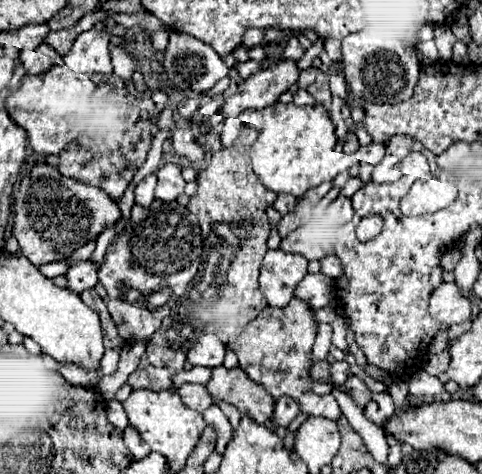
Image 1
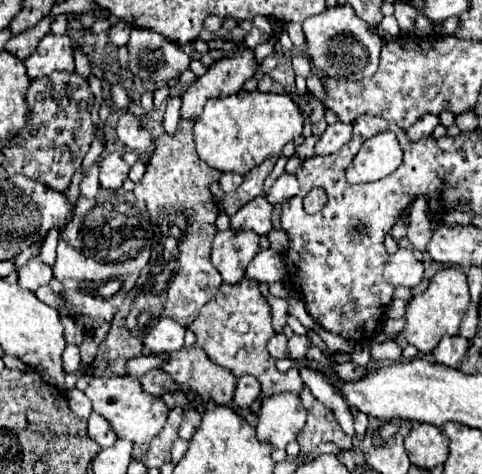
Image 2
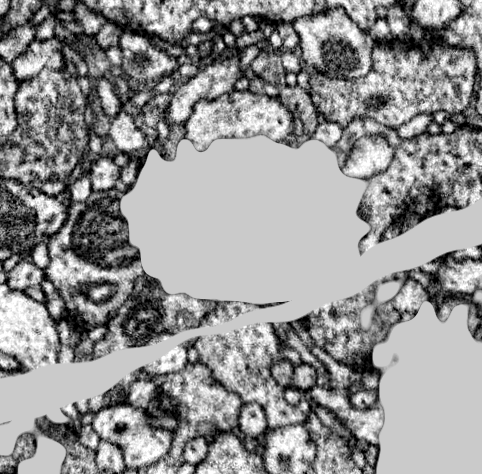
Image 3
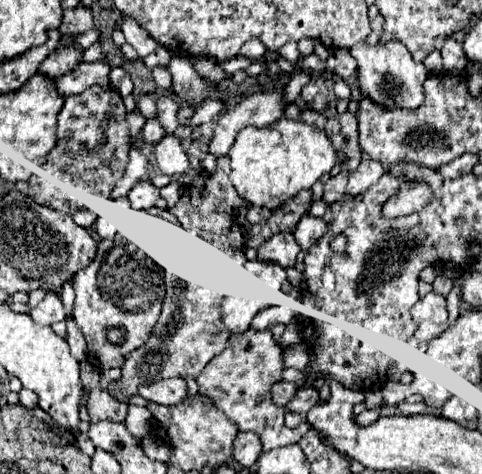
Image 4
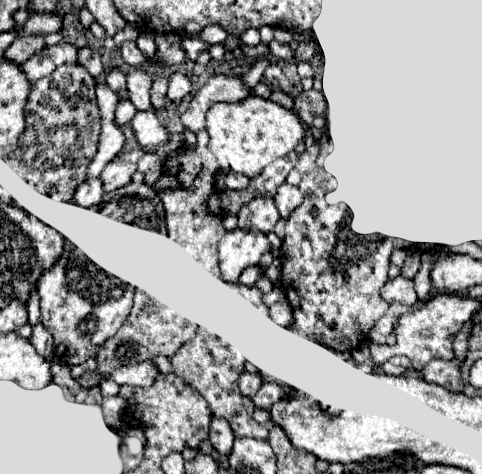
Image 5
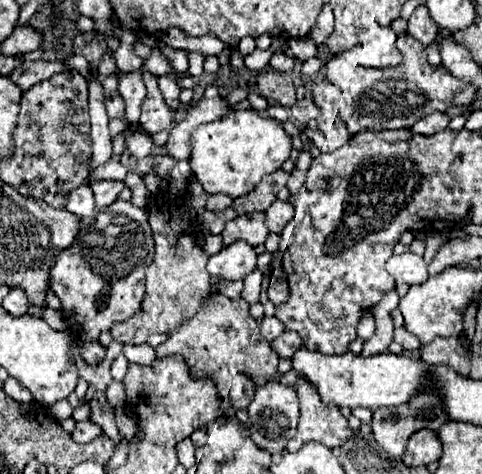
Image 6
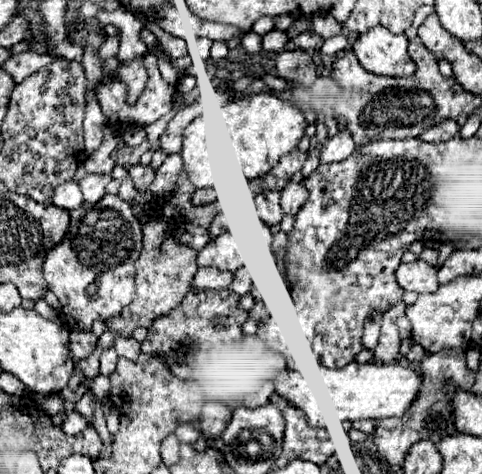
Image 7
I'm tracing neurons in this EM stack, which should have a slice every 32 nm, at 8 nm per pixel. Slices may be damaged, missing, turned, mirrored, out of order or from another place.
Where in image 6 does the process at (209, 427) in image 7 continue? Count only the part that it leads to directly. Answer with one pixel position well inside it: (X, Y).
(242, 391)

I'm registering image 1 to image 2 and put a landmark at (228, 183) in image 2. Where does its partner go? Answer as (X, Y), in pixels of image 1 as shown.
(281, 205)

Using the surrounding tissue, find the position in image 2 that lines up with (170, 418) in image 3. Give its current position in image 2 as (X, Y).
(165, 396)

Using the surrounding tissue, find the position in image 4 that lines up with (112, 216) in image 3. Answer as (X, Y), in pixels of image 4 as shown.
(134, 259)

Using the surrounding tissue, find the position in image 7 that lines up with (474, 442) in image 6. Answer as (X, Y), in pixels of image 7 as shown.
(475, 454)

